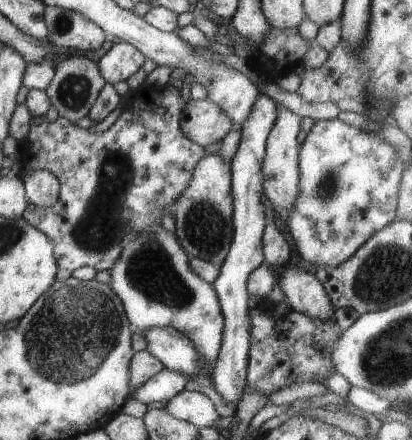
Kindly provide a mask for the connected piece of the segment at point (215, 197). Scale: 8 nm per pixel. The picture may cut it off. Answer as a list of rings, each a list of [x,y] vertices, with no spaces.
[[[214,153],[205,154],[192,169],[189,183],[176,197],[173,219],[175,222],[175,239],[186,251],[188,257],[196,257],[201,261],[209,262],[218,267],[224,262],[233,237],[232,211],[233,200],[231,197],[231,166],[230,161],[222,160]]]

